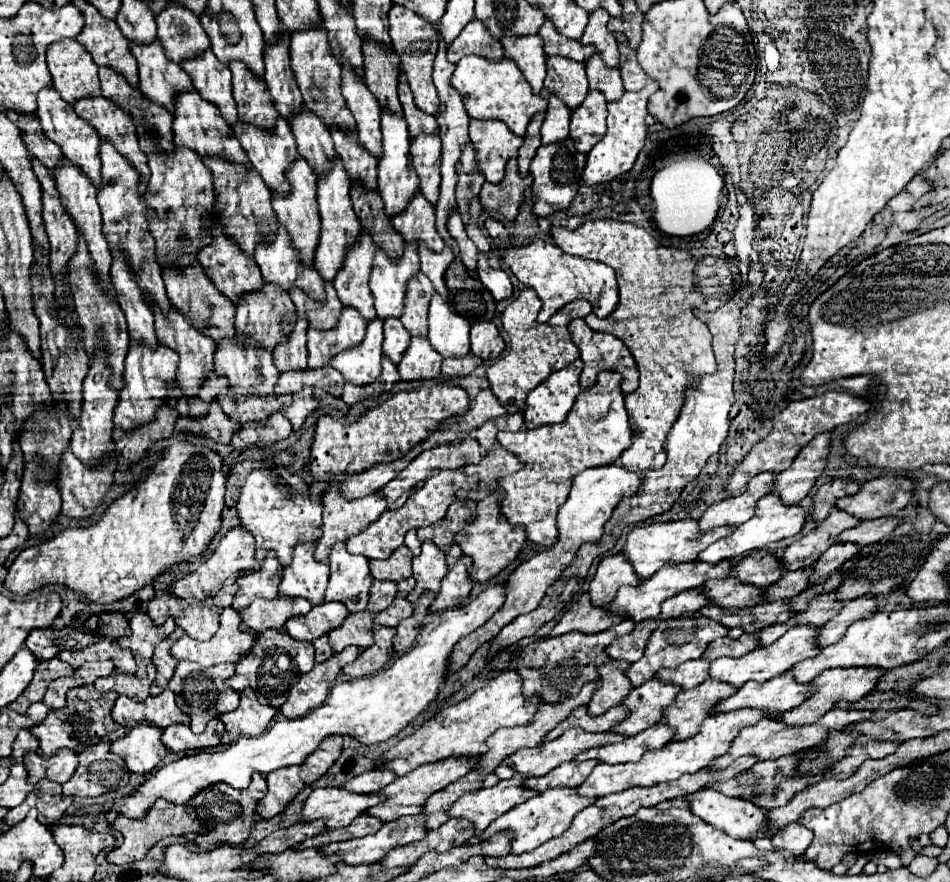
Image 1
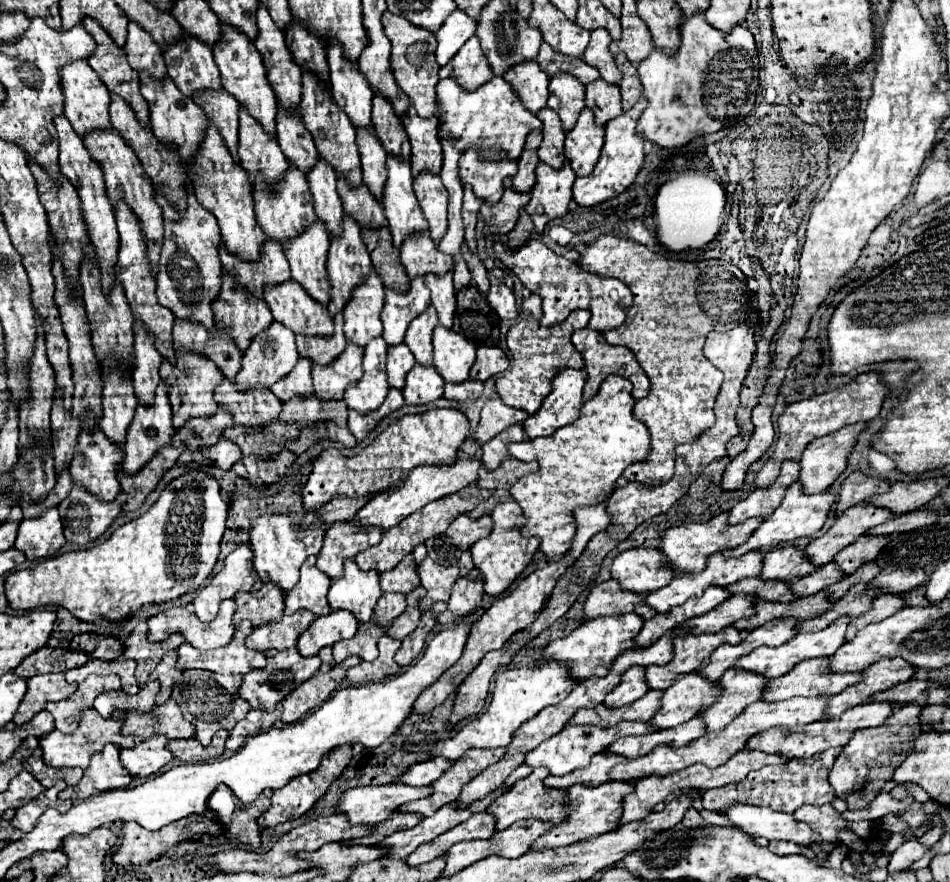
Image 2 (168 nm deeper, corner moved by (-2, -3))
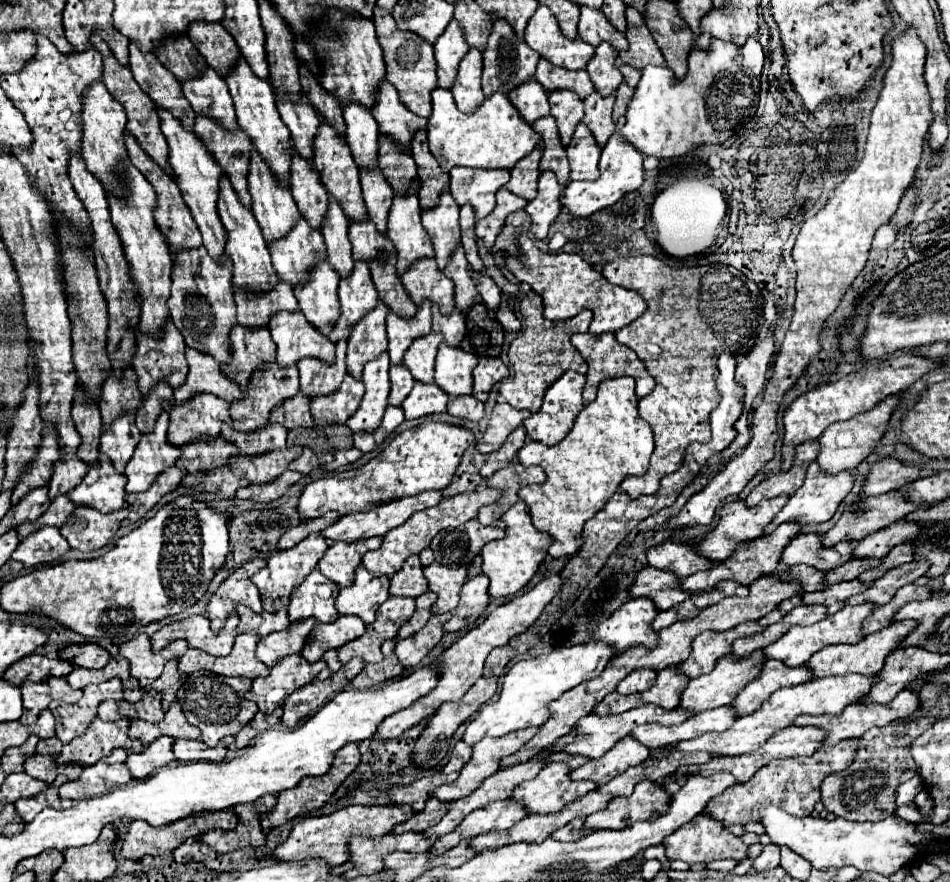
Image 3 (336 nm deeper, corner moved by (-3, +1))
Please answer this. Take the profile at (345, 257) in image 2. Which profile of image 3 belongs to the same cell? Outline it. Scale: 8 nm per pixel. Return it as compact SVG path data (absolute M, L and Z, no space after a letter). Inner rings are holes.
M355 261L355 269L349 277L341 279L339 283L339 301L341 301L341 317L329 335L333 343L341 341L341 337L349 339L349 333L373 305L377 305L379 297L375 291L375 285L371 281L369 267L363 261Z

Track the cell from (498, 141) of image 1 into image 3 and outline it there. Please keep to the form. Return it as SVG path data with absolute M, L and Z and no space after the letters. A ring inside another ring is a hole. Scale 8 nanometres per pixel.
M453 167L451 173L453 199L459 207L469 203L475 211L475 221L487 217L495 207L495 193L509 181L509 171L505 169L469 169Z

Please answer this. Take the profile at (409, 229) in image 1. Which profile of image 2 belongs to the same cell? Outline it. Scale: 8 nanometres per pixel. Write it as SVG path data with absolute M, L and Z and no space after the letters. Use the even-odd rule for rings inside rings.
M428 231L412 233L408 239L404 239L400 247L400 261L404 269L408 271L408 277L414 279L418 275L426 273L446 273L452 269L454 261L446 253L442 253L436 243L432 241Z

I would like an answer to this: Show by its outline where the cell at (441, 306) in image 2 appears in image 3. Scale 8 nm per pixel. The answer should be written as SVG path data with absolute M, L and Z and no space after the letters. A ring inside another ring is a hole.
M433 305L433 329L445 337L447 345L459 347L465 337L465 317L459 311L453 311L445 317L439 313L439 307Z

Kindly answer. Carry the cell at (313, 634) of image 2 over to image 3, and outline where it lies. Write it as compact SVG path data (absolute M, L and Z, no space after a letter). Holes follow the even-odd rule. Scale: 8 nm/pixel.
M353 615L339 617L335 623L327 623L327 625L317 623L313 627L313 631L311 631L301 655L309 663L319 661L325 651L339 649L345 643L361 637L363 633L365 633L365 623L359 617L353 617Z

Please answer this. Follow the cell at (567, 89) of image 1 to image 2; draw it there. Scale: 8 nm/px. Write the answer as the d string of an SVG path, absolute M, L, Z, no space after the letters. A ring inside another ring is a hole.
M570 73L554 75L550 79L548 107L560 113L564 129L570 131L576 125L580 111L584 109L584 85Z

